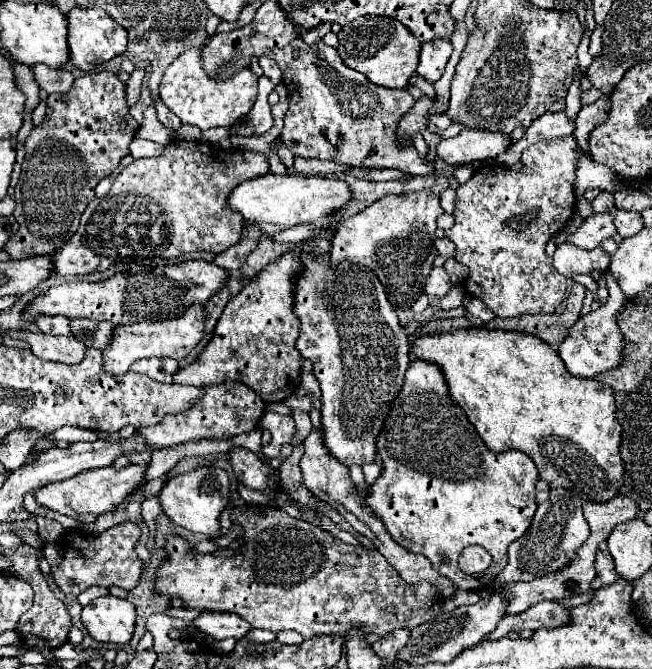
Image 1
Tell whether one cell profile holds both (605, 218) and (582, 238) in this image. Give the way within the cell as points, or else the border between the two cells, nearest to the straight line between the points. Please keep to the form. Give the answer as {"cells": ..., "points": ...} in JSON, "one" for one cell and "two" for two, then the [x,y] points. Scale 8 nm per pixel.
{"cells":"one","points":[[582,237]]}

